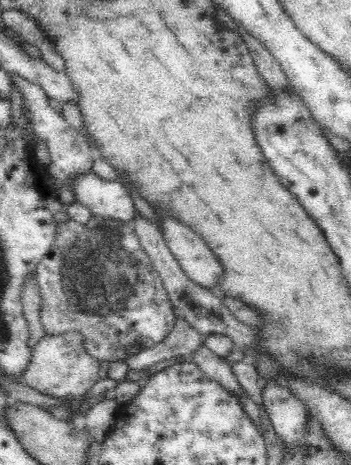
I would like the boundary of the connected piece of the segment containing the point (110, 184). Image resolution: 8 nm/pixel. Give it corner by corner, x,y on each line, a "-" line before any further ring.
84,172
73,179
71,190
75,202
85,205
92,216
133,223
133,199
118,179
105,180
94,172

